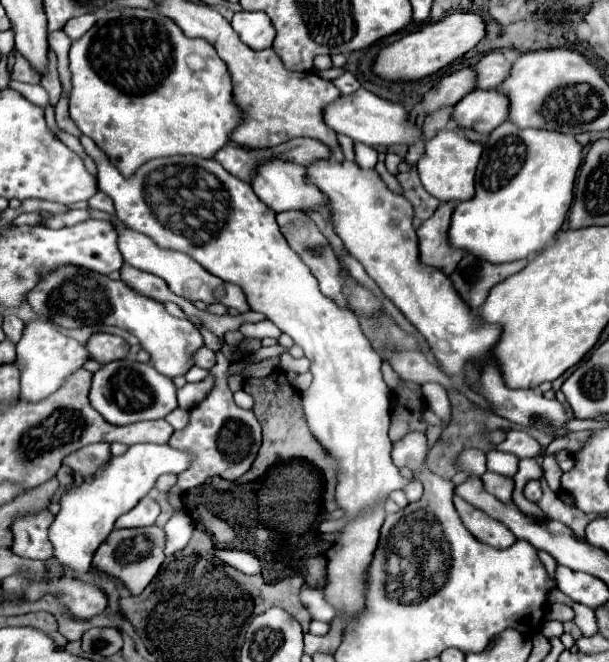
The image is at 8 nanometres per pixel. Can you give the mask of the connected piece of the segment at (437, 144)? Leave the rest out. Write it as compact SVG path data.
M452 128L440 130L432 140L426 142L426 152L416 164L422 186L428 190L428 194L436 196L442 202L472 200L472 196L474 196L474 174L476 174L476 166L478 166L480 156L482 156L482 144L462 138Z

